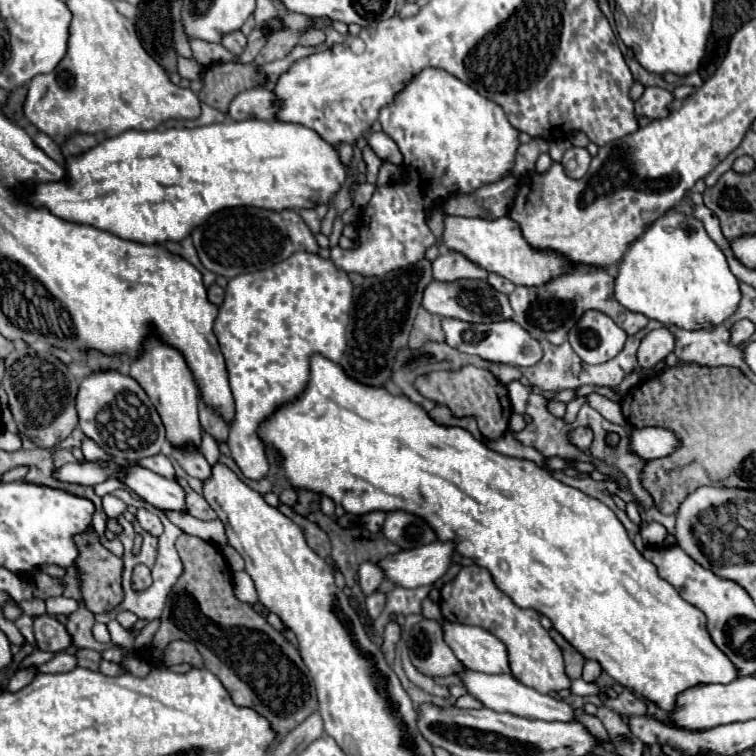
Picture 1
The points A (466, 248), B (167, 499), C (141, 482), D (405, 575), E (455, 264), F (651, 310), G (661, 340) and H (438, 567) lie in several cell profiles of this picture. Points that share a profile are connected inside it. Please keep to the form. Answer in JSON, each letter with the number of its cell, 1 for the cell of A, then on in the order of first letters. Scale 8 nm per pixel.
{"A":1,"B":2,"C":2,"D":3,"E":4,"F":5,"G":6,"H":3}

